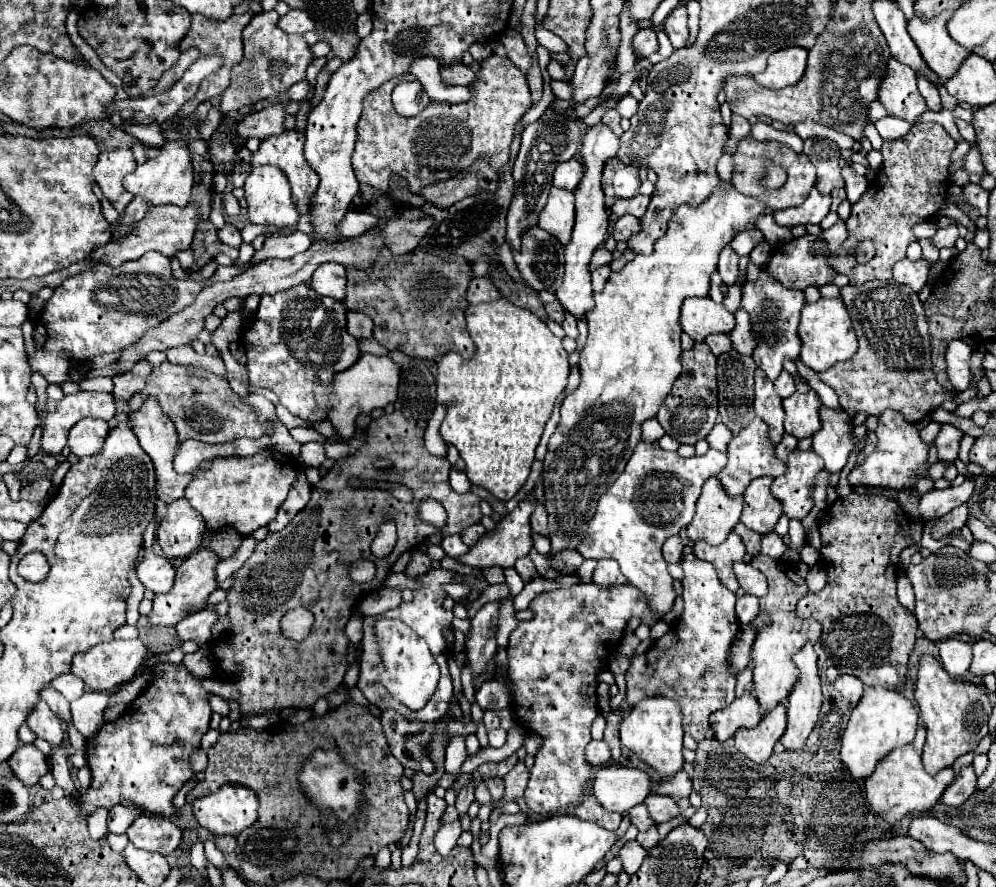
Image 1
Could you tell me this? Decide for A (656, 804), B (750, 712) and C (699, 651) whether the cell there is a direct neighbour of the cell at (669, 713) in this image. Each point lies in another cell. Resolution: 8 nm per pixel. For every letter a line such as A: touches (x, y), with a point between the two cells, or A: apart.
A: apart
B: apart
C: touches (672, 700)

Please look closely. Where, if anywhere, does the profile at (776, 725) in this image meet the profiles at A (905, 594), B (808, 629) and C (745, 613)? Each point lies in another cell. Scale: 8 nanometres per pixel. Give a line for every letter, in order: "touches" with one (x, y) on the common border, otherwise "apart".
A: apart
B: touches (774, 707)
C: apart

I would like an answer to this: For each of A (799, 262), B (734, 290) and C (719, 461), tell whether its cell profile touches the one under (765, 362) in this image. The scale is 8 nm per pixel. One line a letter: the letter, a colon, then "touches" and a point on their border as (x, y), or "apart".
A: touches (781, 282)
B: touches (741, 295)
C: apart

